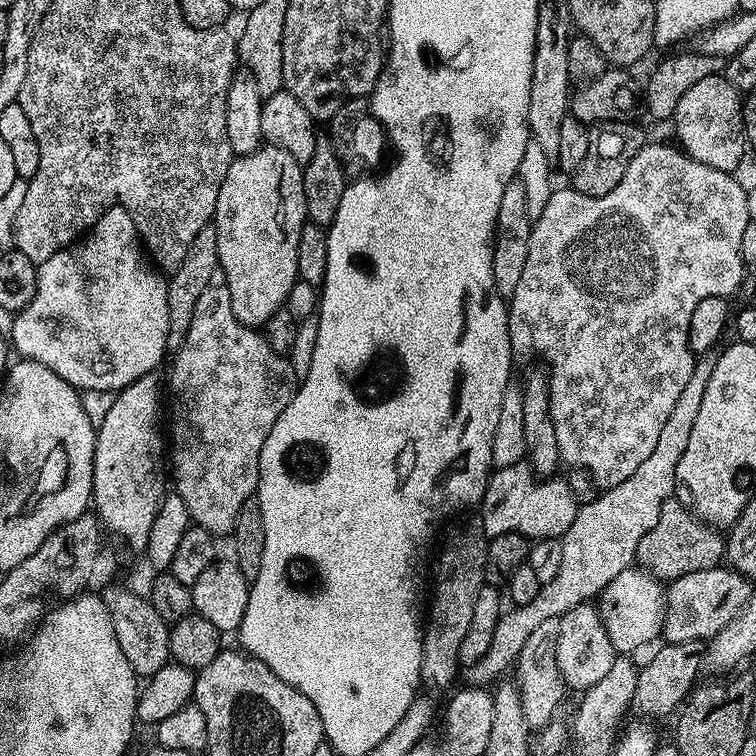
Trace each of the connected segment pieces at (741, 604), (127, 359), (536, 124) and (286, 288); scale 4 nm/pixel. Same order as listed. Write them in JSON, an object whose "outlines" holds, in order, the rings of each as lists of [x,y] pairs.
{"outlines":[[[[728,566],[698,570],[671,581],[664,597],[663,639],[669,644],[711,640],[746,606],[754,590],[753,585],[748,584],[751,584],[749,577],[740,576]]],[[[117,206],[106,210],[87,235],[77,240],[76,243],[58,250],[58,254],[50,254],[50,258],[46,258],[46,262],[38,265],[34,298],[25,308],[15,313],[10,344],[15,351],[16,348],[20,351],[19,355],[23,359],[33,360],[50,370],[54,370],[54,374],[58,374],[58,378],[62,378],[70,387],[77,390],[102,390],[115,394],[121,388],[130,386],[130,382],[134,382],[143,376],[153,375],[157,371],[156,367],[163,362],[164,356],[166,357],[168,352],[168,282],[150,263],[149,257],[142,247],[138,230],[134,226],[134,218],[125,208]]],[[[548,6],[541,7],[536,31],[534,66],[530,78],[530,110],[528,111],[528,131],[531,139],[542,146],[546,158],[555,162],[558,158],[562,122],[570,114],[570,85],[573,83],[568,73],[566,54],[570,39],[570,24],[563,15],[559,16]]],[[[261,146],[254,153],[237,155],[228,165],[226,178],[218,190],[214,223],[218,234],[219,271],[230,290],[234,314],[249,326],[264,326],[276,311],[283,309],[298,279],[298,238],[309,219],[310,198],[304,192],[304,169],[301,161],[296,160],[299,159],[293,153],[279,146]]]]}

